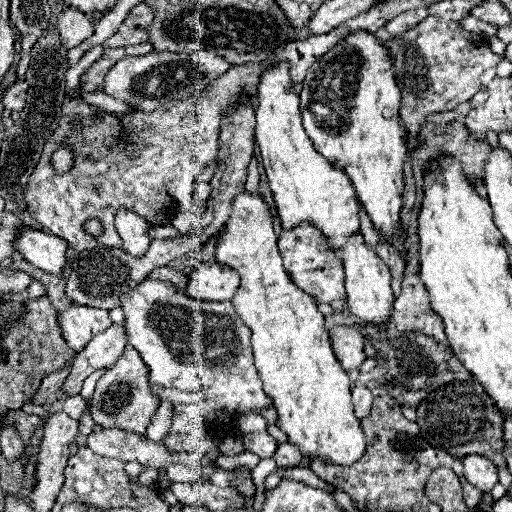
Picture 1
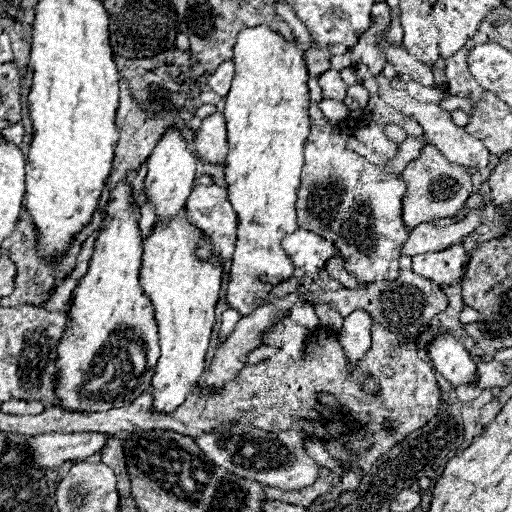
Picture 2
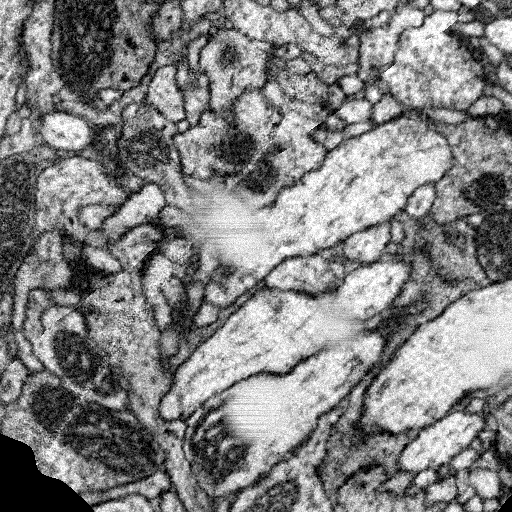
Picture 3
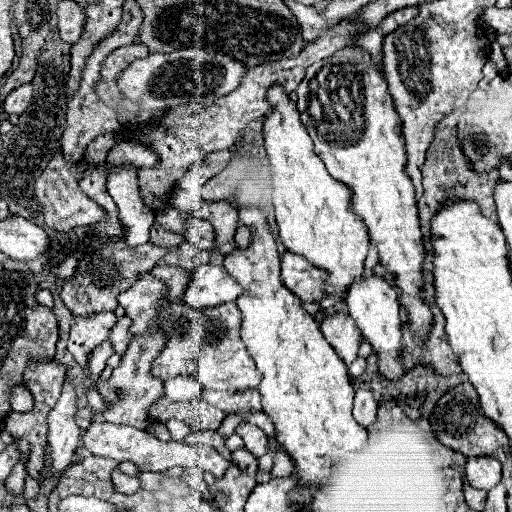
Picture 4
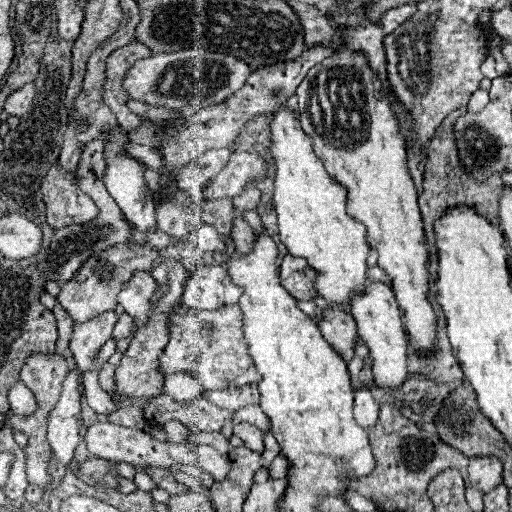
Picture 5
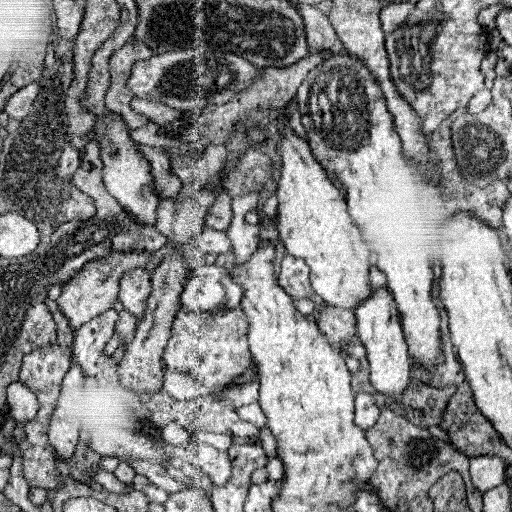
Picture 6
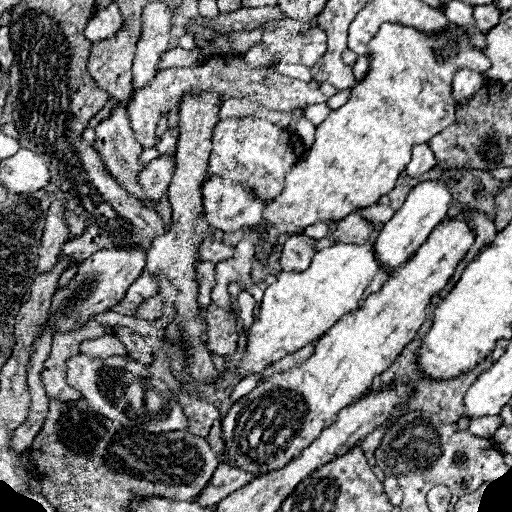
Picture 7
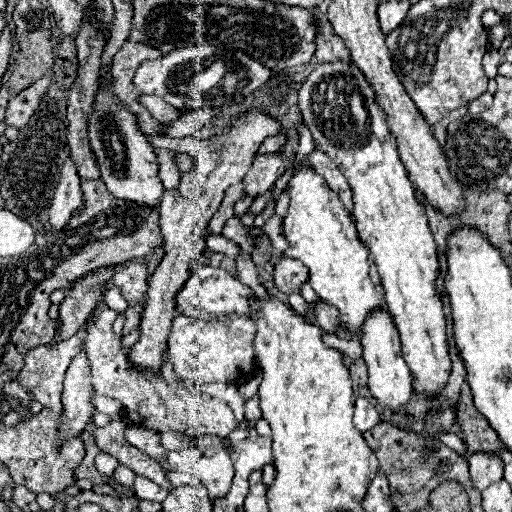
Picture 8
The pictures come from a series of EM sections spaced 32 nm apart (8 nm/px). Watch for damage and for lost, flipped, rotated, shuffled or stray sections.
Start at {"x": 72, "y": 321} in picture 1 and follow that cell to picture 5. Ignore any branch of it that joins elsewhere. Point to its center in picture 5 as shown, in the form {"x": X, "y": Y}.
{"x": 87, "y": 338}

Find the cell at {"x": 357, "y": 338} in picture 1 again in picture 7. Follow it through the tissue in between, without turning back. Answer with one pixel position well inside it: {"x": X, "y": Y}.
{"x": 354, "y": 227}

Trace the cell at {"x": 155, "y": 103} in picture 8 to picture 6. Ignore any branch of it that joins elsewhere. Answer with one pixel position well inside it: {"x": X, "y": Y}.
{"x": 158, "y": 113}

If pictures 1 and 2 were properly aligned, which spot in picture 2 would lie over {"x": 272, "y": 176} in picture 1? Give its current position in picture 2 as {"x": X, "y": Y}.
{"x": 207, "y": 322}

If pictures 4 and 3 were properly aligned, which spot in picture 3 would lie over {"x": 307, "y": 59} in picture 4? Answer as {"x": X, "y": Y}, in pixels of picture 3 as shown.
{"x": 177, "y": 453}

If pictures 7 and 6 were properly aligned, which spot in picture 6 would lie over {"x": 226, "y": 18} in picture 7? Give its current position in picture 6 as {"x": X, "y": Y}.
{"x": 129, "y": 459}

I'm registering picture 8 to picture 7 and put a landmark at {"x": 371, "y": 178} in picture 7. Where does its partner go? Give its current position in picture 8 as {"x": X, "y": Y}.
{"x": 328, "y": 376}

